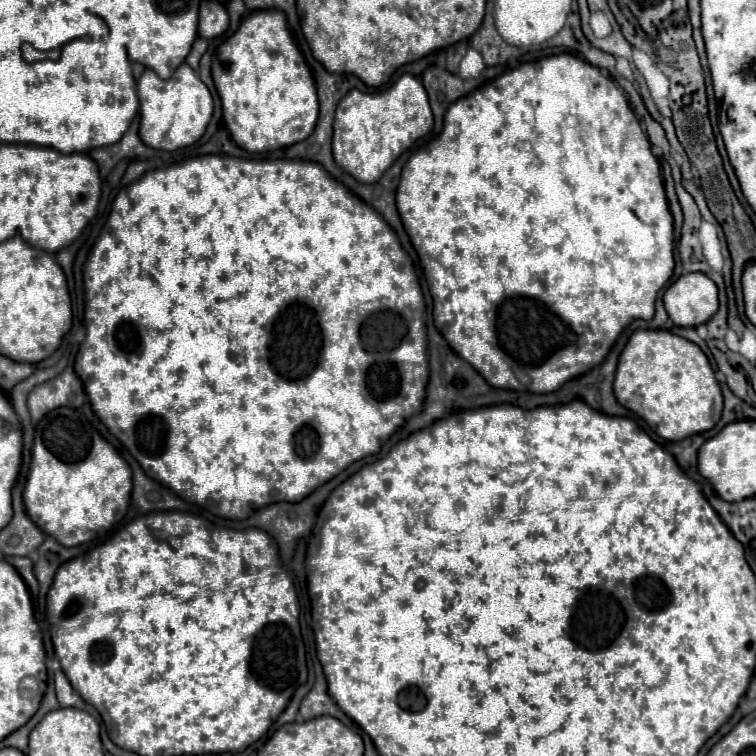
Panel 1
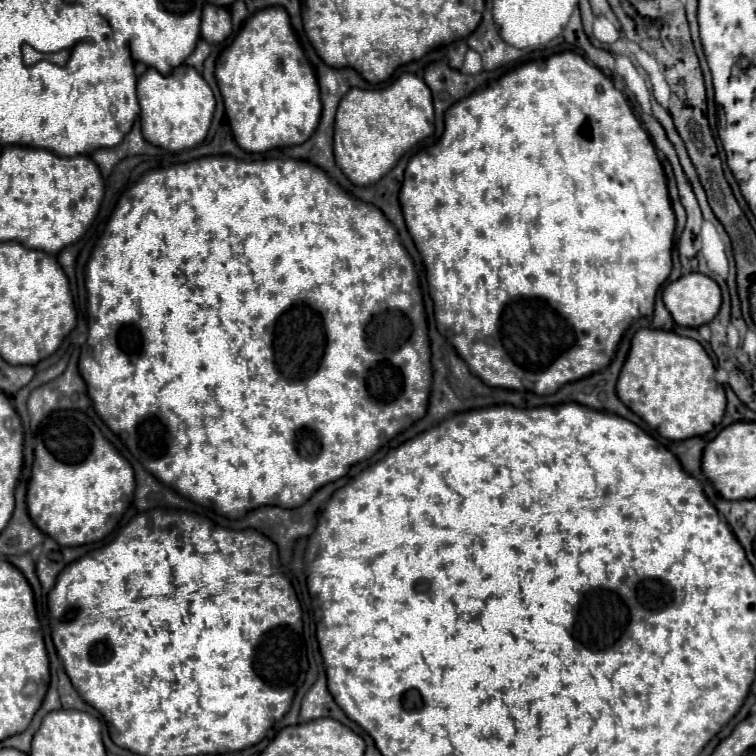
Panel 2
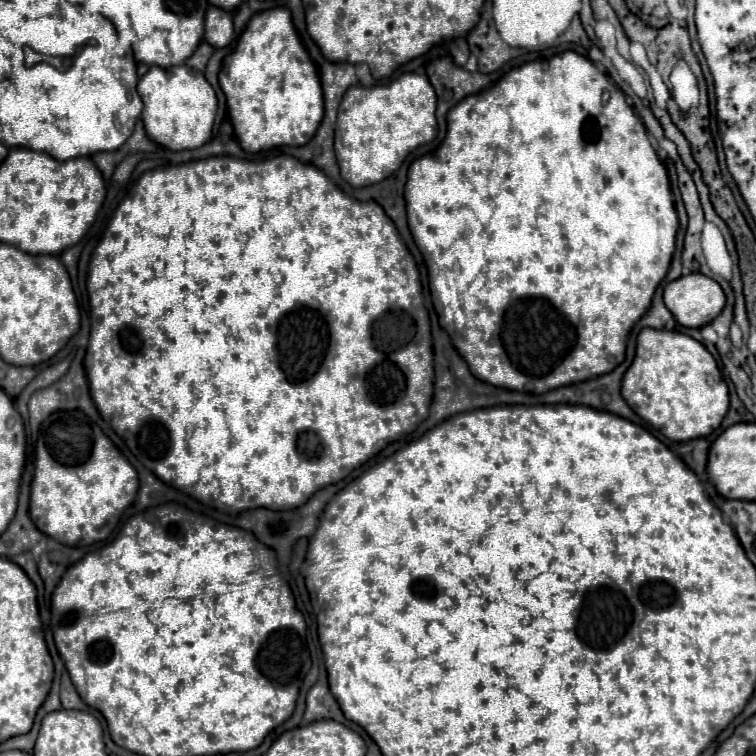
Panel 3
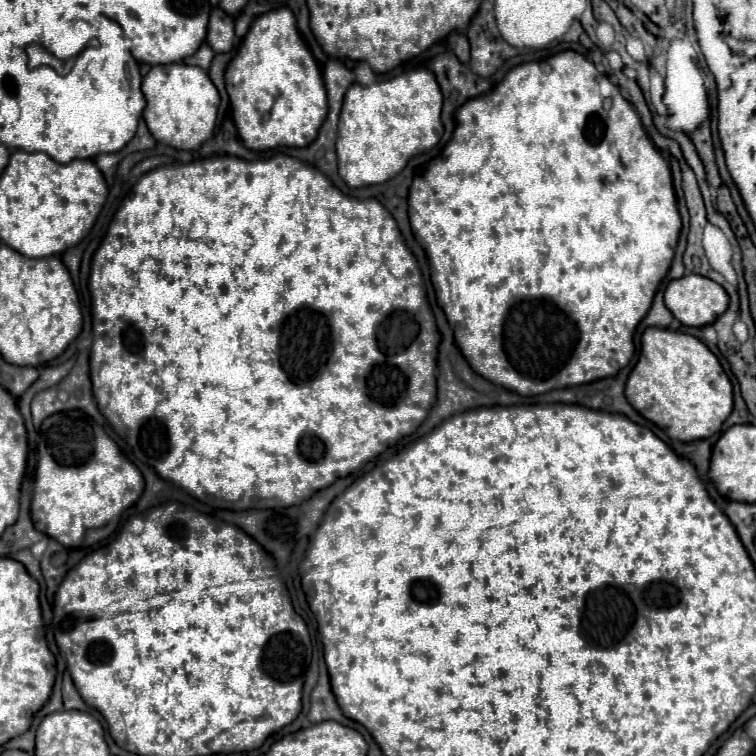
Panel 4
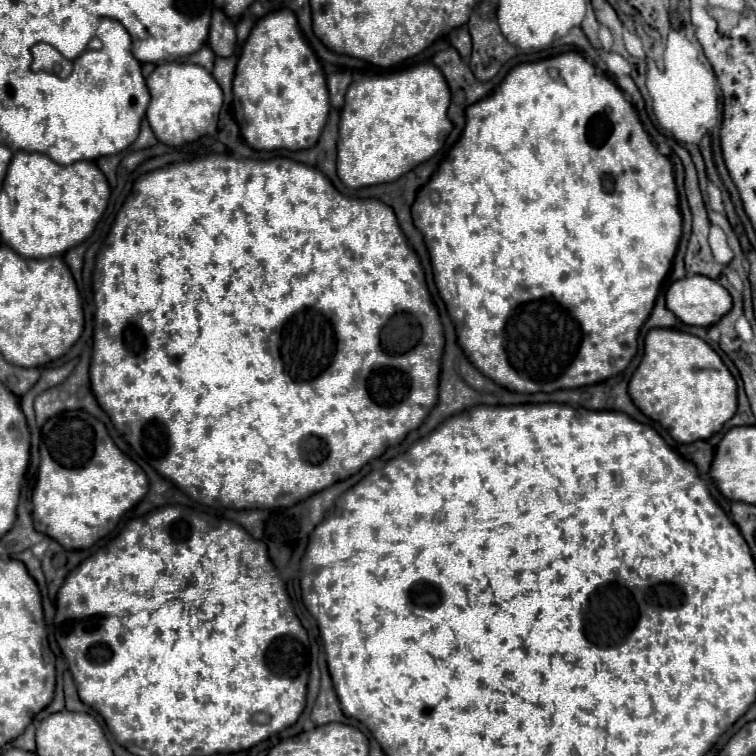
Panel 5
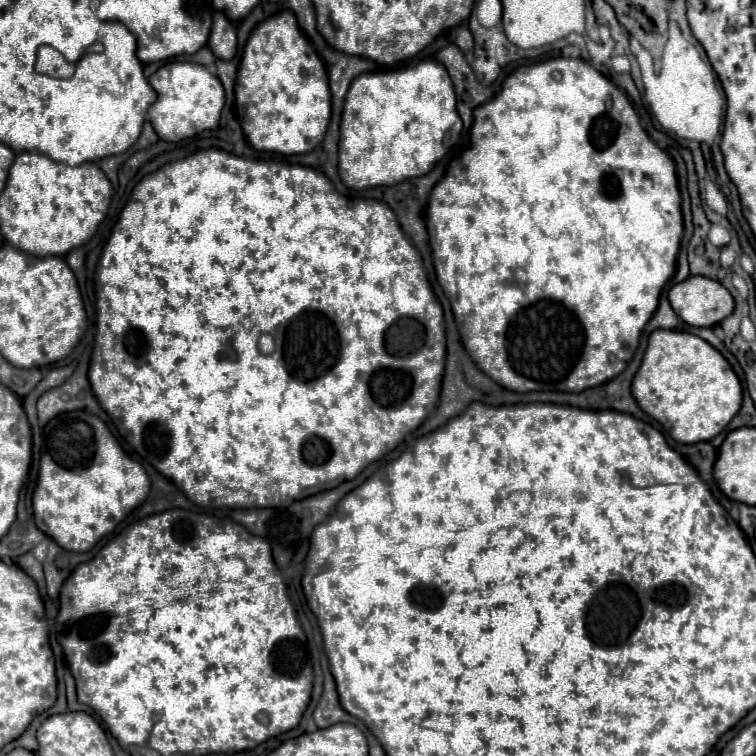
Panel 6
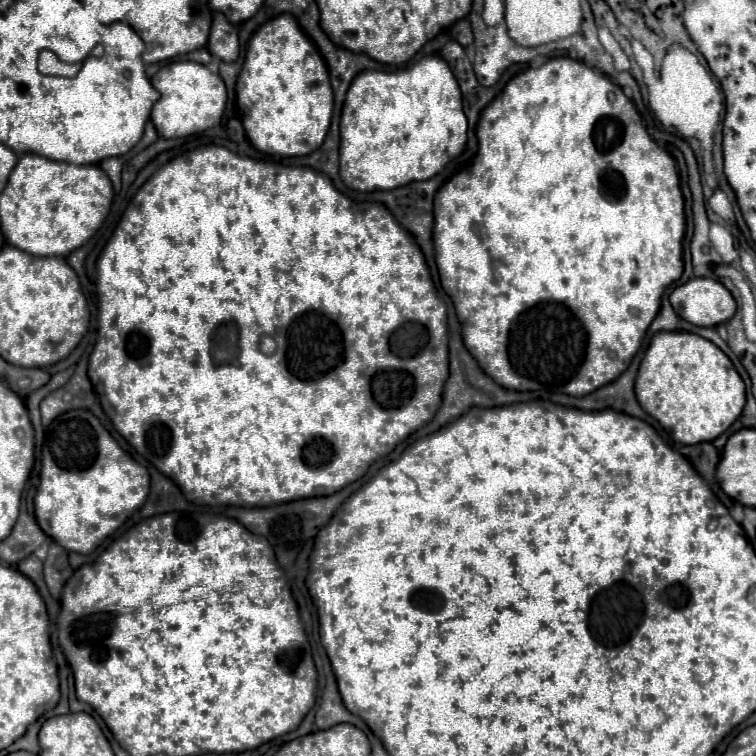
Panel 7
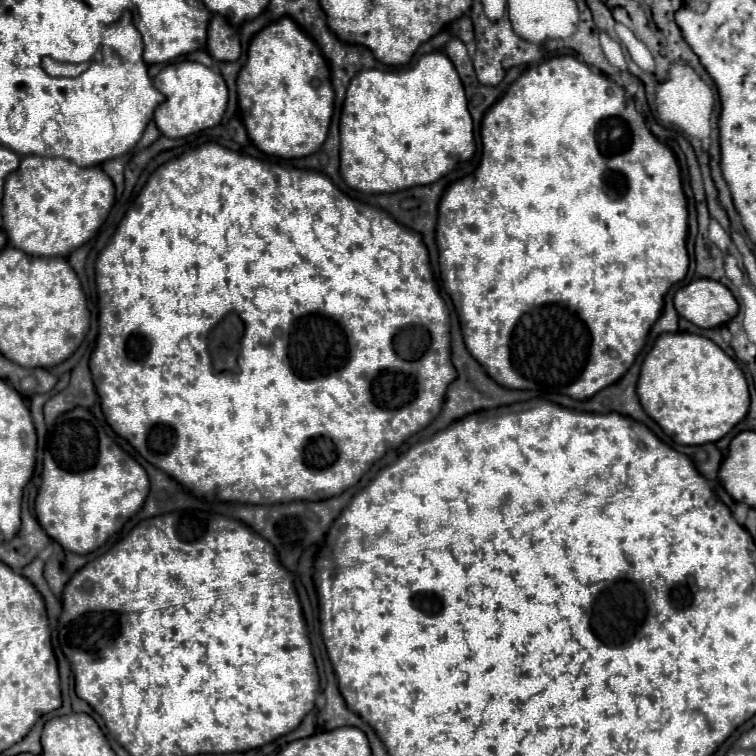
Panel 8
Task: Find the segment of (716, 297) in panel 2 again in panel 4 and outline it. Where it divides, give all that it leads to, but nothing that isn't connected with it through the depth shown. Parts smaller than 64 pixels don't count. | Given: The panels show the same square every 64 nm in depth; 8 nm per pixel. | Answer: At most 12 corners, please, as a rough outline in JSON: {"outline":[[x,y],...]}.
{"outline":[[688,274],[664,292],[686,326],[708,326],[728,308],[726,290]]}

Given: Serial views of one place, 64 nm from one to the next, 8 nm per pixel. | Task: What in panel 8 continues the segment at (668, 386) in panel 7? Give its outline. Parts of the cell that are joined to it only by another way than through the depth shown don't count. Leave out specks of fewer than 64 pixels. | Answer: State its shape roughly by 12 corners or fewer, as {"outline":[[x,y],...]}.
{"outline":[[662,334],[638,396],[676,442],[724,438],[750,408],[710,338]]}

